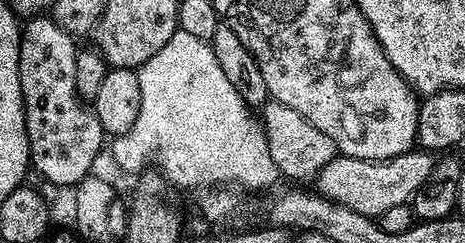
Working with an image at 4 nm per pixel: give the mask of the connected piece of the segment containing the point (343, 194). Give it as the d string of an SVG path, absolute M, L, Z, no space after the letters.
M421 148L409 150L407 154L383 162L336 156L331 162L324 164L322 171L317 174L316 190L328 200L336 200L336 204L352 208L352 212L380 216L388 212L388 208L407 205L414 193L426 185L435 161L433 153Z

